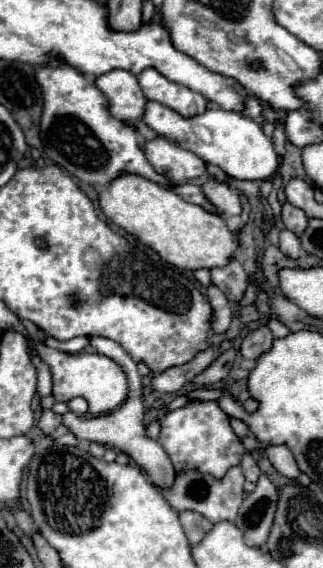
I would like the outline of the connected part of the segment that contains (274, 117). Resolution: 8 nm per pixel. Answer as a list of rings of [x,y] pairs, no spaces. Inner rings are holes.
[[[262,103],[262,117],[268,121],[268,123],[280,123],[280,125],[284,125],[284,121],[286,121],[286,111],[282,111],[282,109],[276,109],[276,107],[270,107],[270,103]]]

